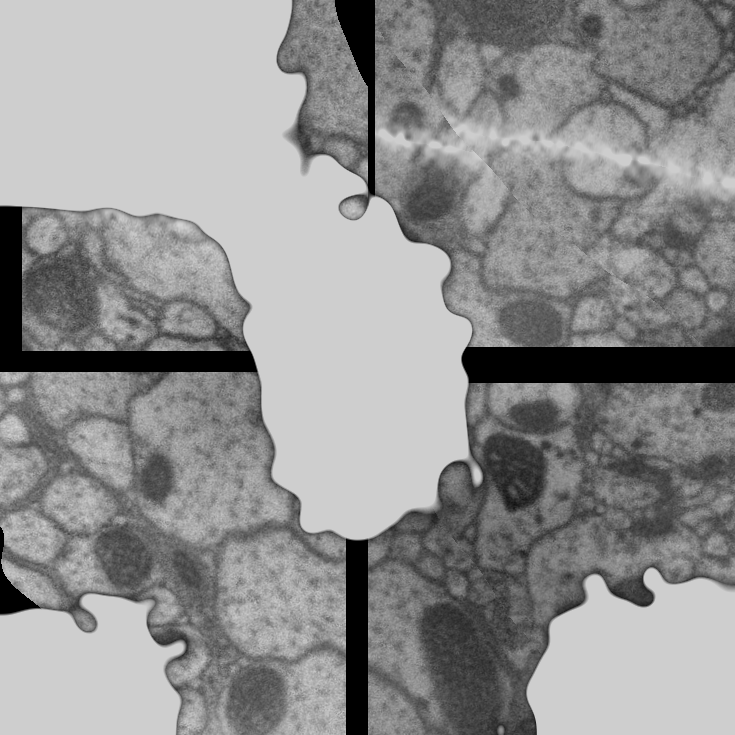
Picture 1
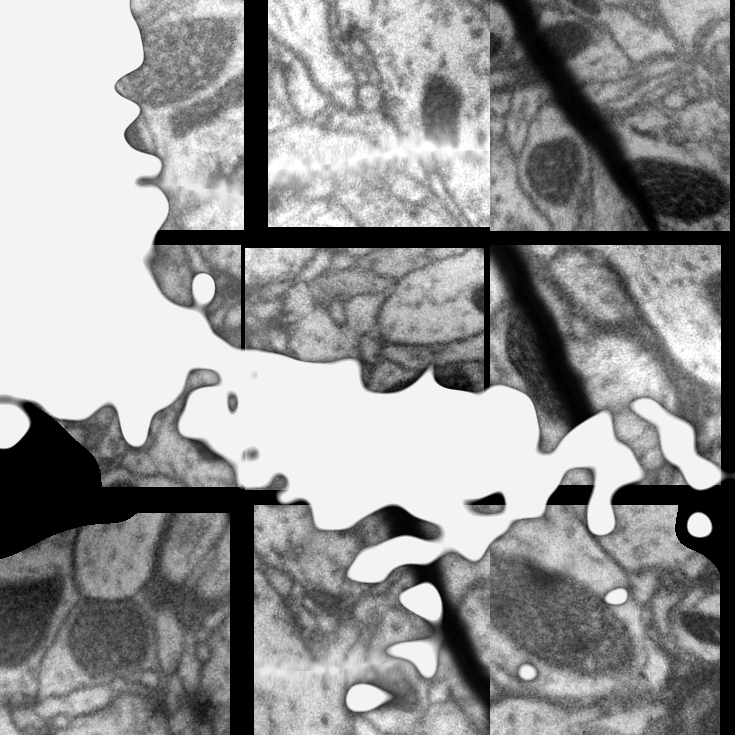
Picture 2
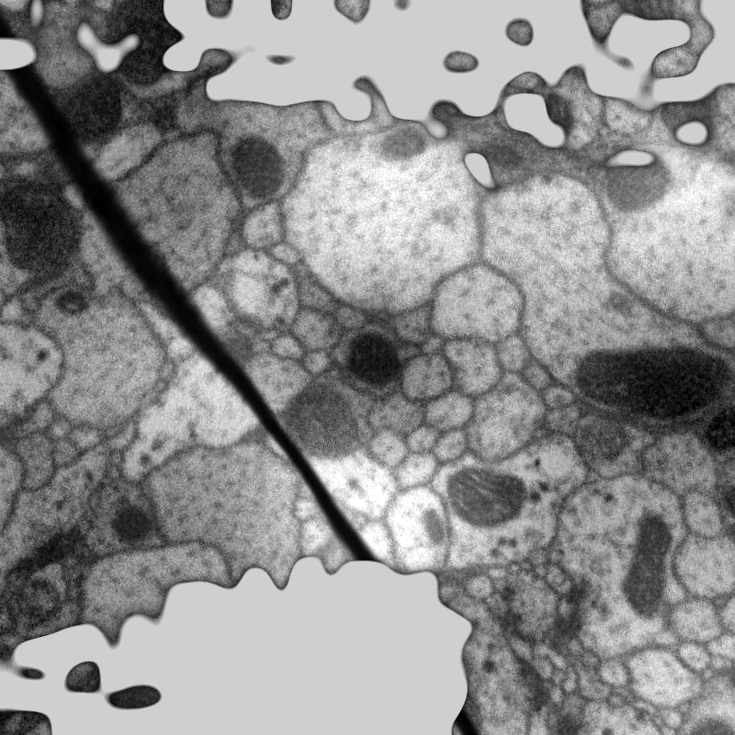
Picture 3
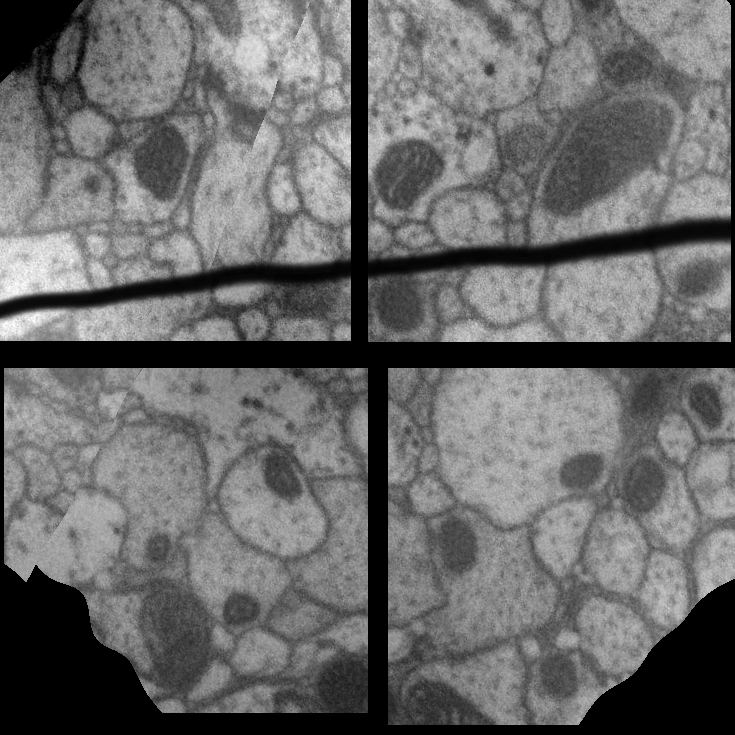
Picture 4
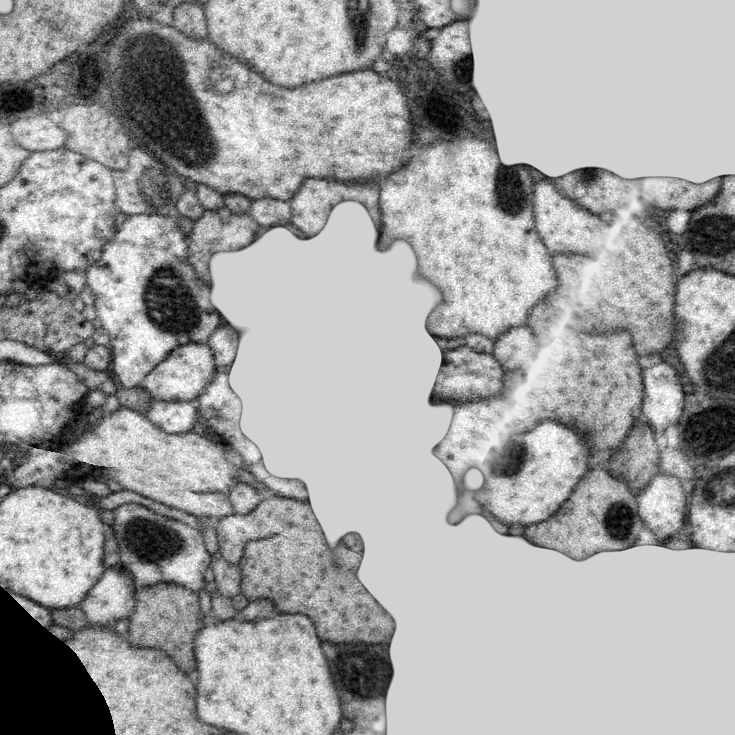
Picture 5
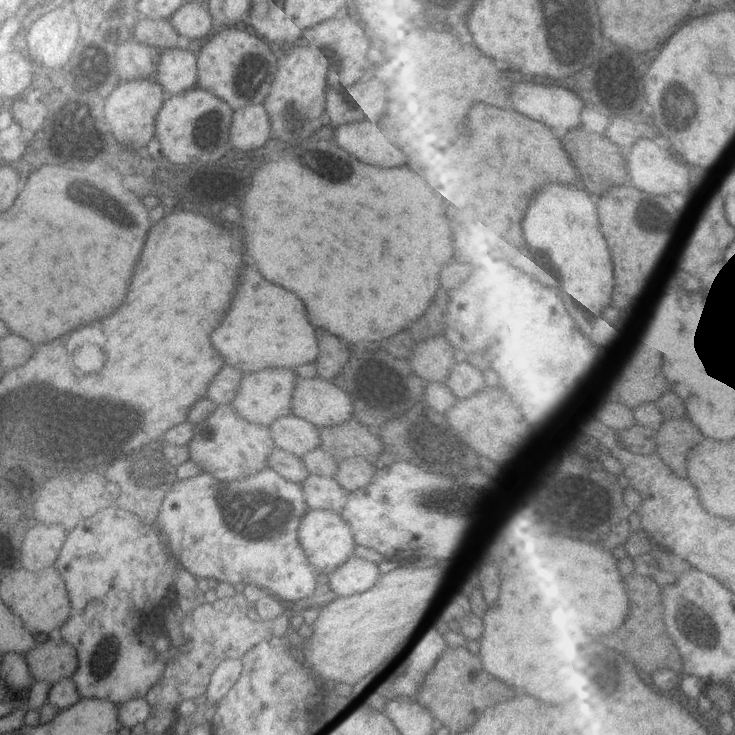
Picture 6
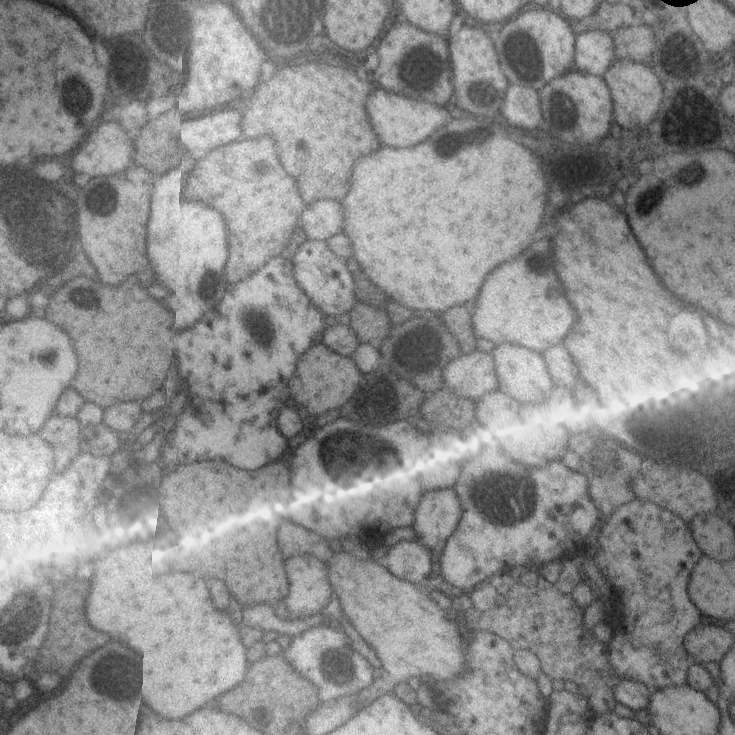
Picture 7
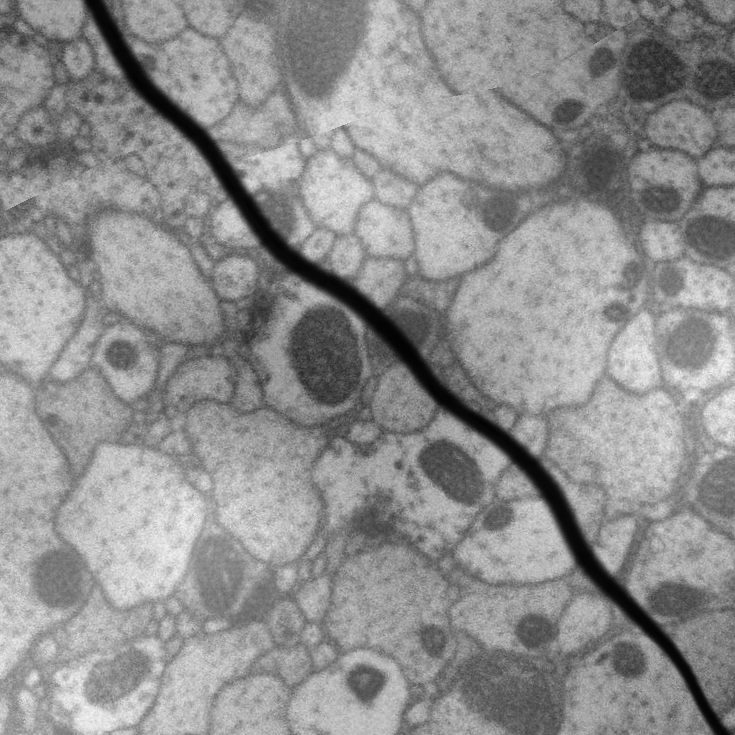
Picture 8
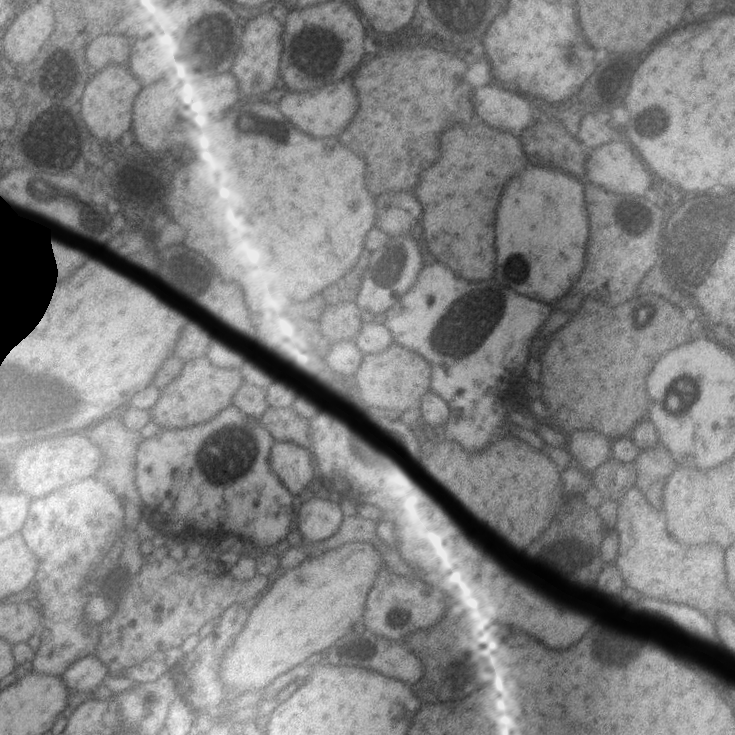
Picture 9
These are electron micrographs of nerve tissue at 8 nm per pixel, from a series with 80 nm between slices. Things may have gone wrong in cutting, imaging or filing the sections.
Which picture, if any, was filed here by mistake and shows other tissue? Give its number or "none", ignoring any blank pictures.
2

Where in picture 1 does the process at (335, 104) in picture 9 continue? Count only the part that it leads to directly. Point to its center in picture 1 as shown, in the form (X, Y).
(104, 447)

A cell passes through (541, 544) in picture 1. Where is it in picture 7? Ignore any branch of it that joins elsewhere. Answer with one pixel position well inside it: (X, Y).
(644, 552)

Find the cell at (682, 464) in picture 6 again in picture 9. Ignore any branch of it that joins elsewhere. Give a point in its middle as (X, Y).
(653, 467)

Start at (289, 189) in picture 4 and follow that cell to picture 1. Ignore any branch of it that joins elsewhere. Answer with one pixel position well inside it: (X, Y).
(181, 316)

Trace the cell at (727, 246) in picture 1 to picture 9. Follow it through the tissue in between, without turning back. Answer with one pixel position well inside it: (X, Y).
(395, 380)

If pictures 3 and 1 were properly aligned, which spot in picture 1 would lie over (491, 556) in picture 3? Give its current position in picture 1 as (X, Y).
(574, 463)

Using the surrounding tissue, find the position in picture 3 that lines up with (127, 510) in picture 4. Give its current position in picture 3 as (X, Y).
(72, 354)

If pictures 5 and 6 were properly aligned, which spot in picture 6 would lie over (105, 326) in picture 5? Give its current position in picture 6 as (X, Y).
(245, 586)

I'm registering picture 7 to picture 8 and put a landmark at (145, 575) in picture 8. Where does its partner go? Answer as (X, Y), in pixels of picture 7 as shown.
(124, 588)

